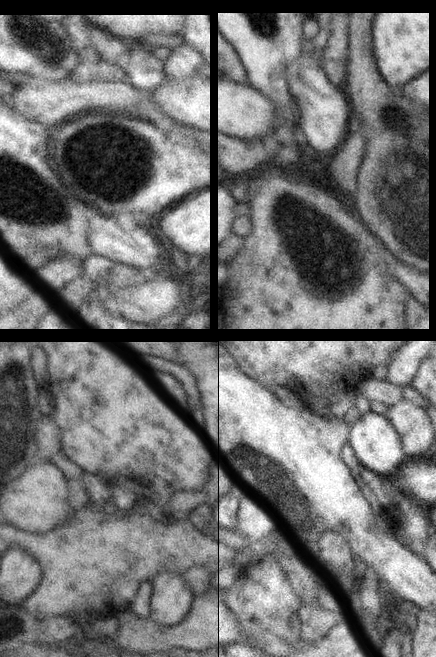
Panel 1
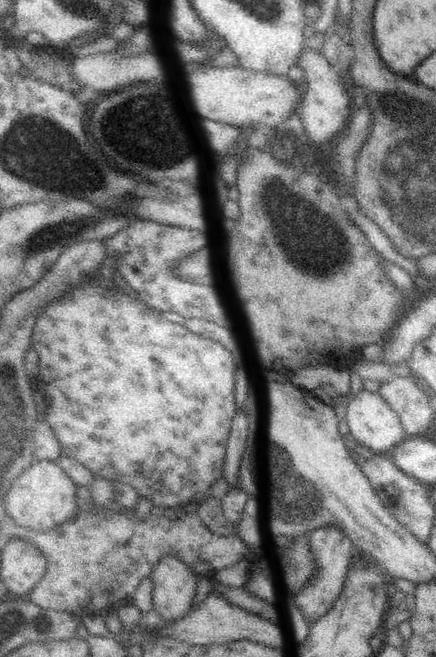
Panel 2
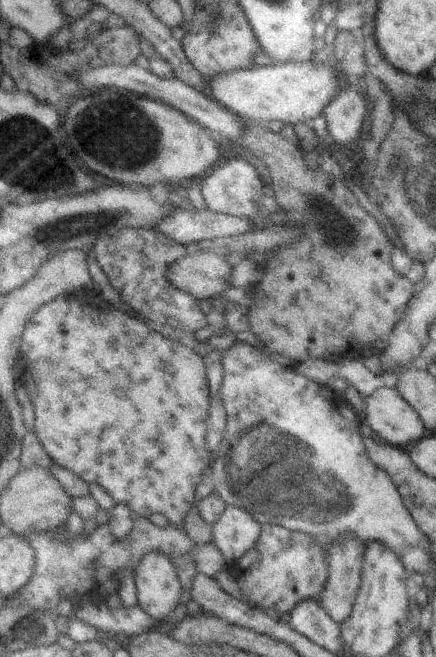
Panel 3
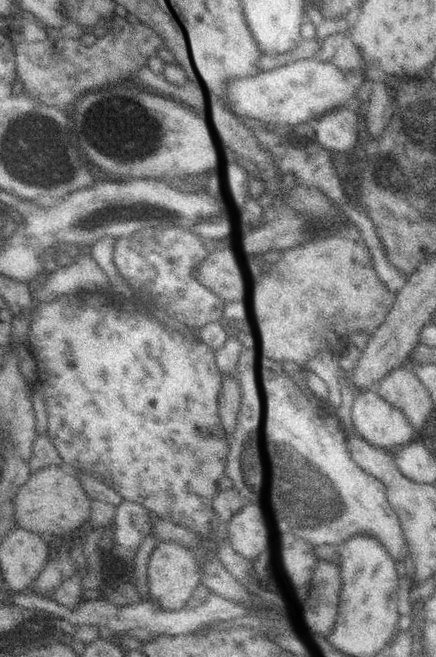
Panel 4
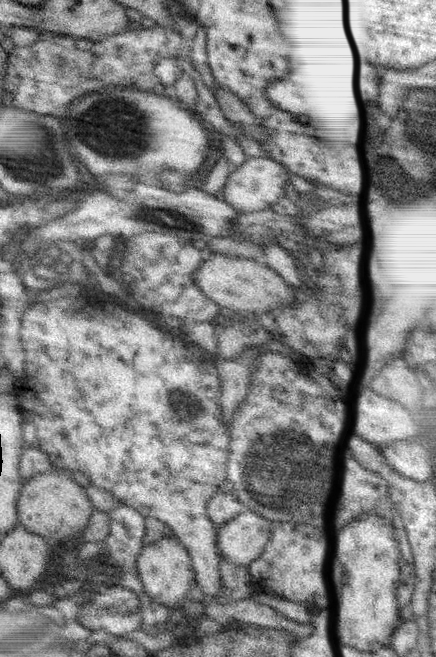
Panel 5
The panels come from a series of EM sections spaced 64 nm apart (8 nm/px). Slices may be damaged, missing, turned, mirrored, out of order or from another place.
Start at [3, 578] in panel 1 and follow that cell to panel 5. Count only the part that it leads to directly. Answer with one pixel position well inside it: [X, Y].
[25, 557]

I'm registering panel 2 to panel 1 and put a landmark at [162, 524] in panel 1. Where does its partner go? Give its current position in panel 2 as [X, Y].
[169, 518]

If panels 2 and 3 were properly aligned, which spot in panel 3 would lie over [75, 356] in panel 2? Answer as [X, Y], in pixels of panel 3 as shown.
[62, 358]

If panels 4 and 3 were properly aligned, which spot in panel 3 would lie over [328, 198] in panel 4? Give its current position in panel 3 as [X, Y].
[342, 195]

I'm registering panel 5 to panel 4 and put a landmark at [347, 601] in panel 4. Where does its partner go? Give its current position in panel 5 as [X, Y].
[347, 597]

